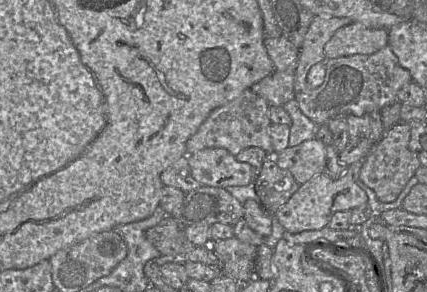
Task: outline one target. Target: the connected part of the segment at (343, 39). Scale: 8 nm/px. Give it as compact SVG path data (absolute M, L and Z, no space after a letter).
M352 22L339 28L324 46L326 59L356 54L370 55L388 45L388 31Z

